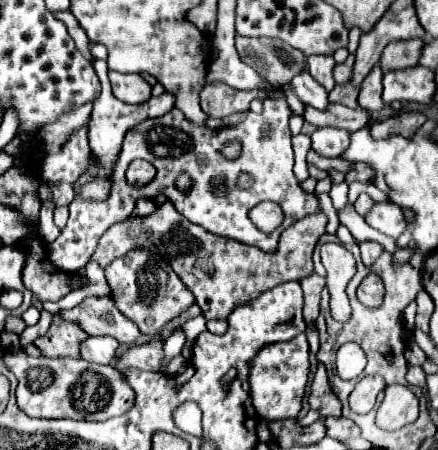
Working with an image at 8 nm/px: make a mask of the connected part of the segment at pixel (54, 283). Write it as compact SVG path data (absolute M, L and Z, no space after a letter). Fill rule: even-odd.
M30 233L24 241L18 241L16 249L26 255L22 273L24 287L30 289L40 301L60 301L72 291L70 273L52 265L46 253L46 243L38 237L38 233Z

